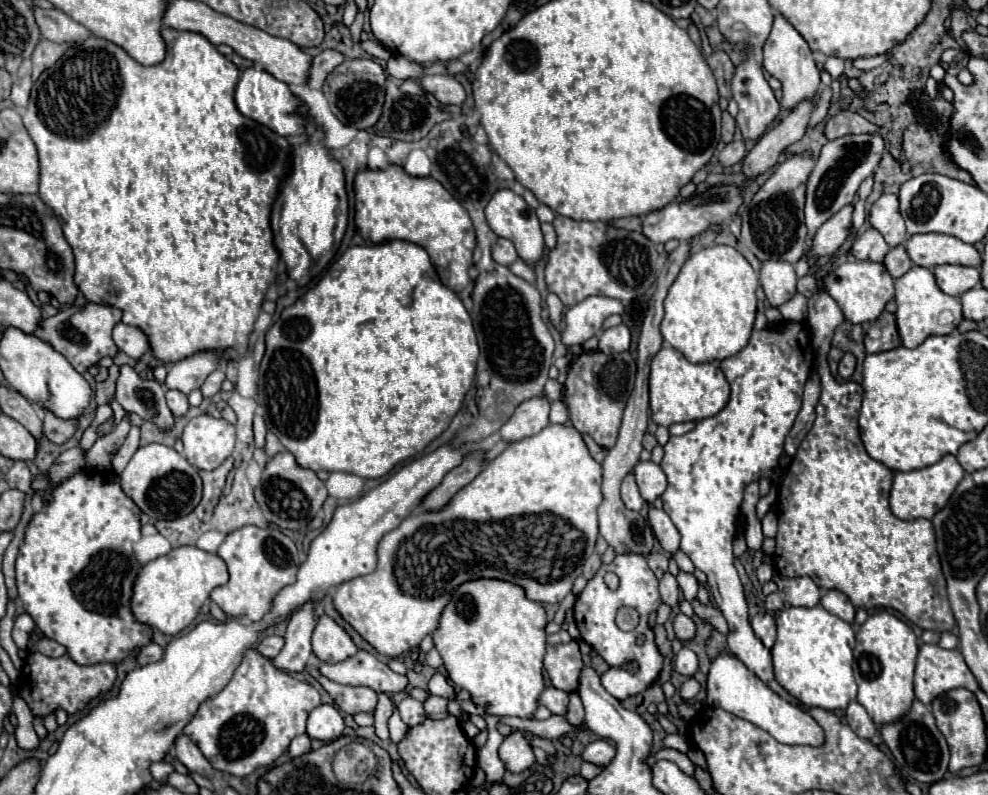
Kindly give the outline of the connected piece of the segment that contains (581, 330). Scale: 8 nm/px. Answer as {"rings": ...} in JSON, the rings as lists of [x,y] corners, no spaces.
{"rings":[[[587,297],[565,313],[565,331],[561,341],[567,347],[583,345],[601,333],[603,321],[613,313],[623,313],[621,301],[609,297]]]}

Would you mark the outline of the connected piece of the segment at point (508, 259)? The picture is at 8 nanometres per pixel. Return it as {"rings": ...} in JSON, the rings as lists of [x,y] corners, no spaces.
{"rings":[[[497,239],[497,243],[493,245],[493,259],[505,267],[509,267],[511,263],[517,261],[517,251],[513,247],[513,243],[509,239]]]}

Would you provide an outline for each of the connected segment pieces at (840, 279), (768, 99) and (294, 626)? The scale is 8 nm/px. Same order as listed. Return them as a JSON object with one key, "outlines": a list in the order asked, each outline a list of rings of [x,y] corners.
{"outlines":[[[[845,261],[827,273],[823,279],[823,289],[837,301],[849,323],[871,323],[881,315],[885,303],[893,297],[893,277],[881,263]]],[[[749,49],[749,57],[735,69],[735,75],[733,75],[733,81],[731,81],[731,87],[733,87],[733,99],[737,101],[739,105],[739,113],[737,113],[737,125],[743,133],[743,139],[753,139],[757,141],[765,131],[767,127],[777,119],[779,115],[779,101],[775,99],[775,93],[773,89],[769,87],[767,79],[763,77],[763,67],[755,61],[753,57],[753,51]]],[[[311,599],[291,613],[285,633],[285,647],[273,659],[275,667],[287,673],[299,673],[311,661],[311,633],[315,627],[315,617],[313,617],[315,605],[317,599]]]]}

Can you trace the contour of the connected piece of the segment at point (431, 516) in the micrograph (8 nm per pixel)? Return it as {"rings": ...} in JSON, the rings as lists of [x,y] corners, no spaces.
{"rings":[[[547,425],[541,433],[511,443],[499,457],[489,461],[485,465],[485,469],[467,487],[463,487],[457,493],[457,497],[453,497],[451,503],[445,509],[441,509],[437,513],[427,513],[423,509],[415,509],[409,517],[405,517],[401,521],[401,525],[397,529],[383,535],[383,539],[377,545],[377,569],[371,575],[355,577],[351,581],[345,581],[345,583],[337,585],[335,591],[333,591],[333,607],[369,645],[373,645],[381,655],[393,659],[393,657],[399,657],[405,651],[411,651],[411,649],[419,647],[421,639],[435,631],[435,627],[439,623],[439,615],[441,615],[443,607],[447,605],[447,601],[451,599],[453,589],[459,587],[465,581],[481,579],[481,577],[503,579],[503,581],[511,581],[511,583],[521,585],[531,601],[559,603],[571,591],[573,581],[581,575],[583,561],[595,549],[595,541],[597,541],[597,535],[599,535],[597,533],[597,507],[601,505],[601,499],[603,499],[601,497],[601,465],[589,455],[589,449],[583,441],[583,435],[573,425]]]}

